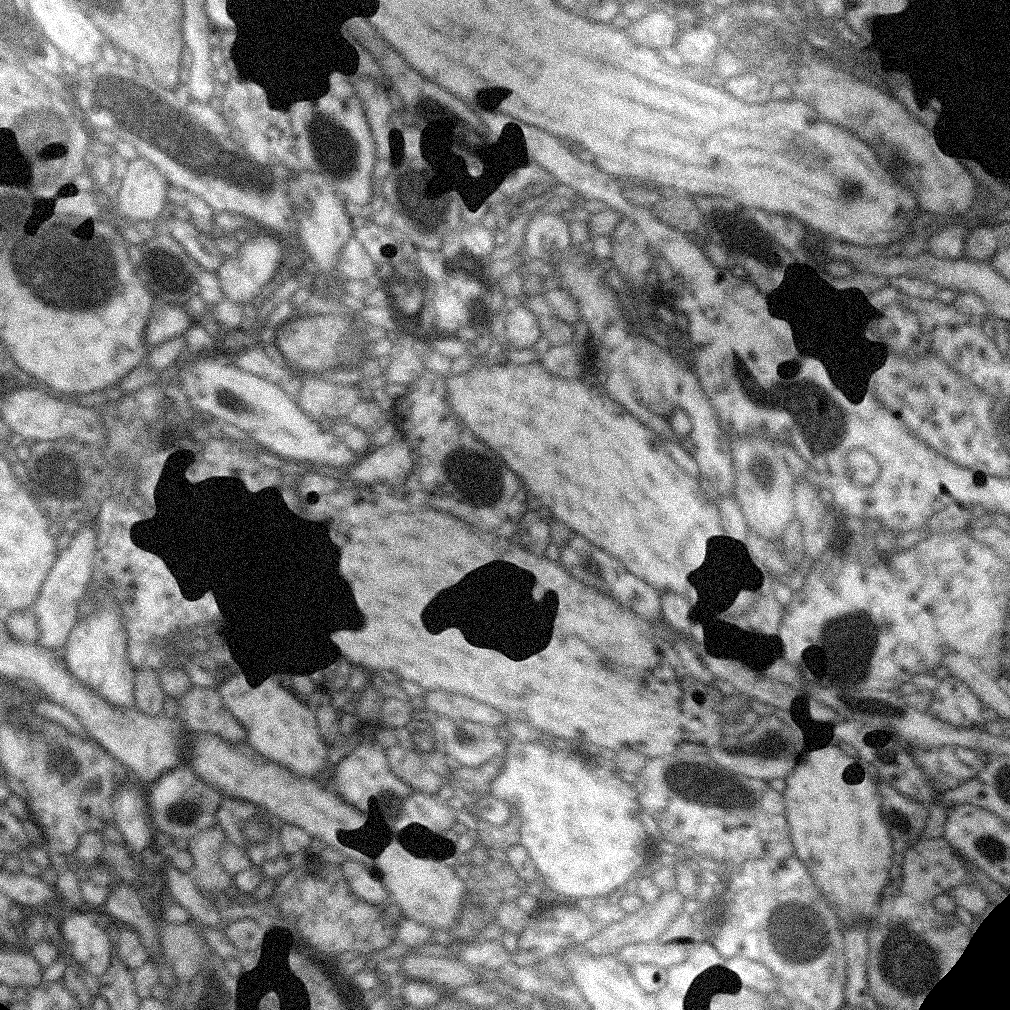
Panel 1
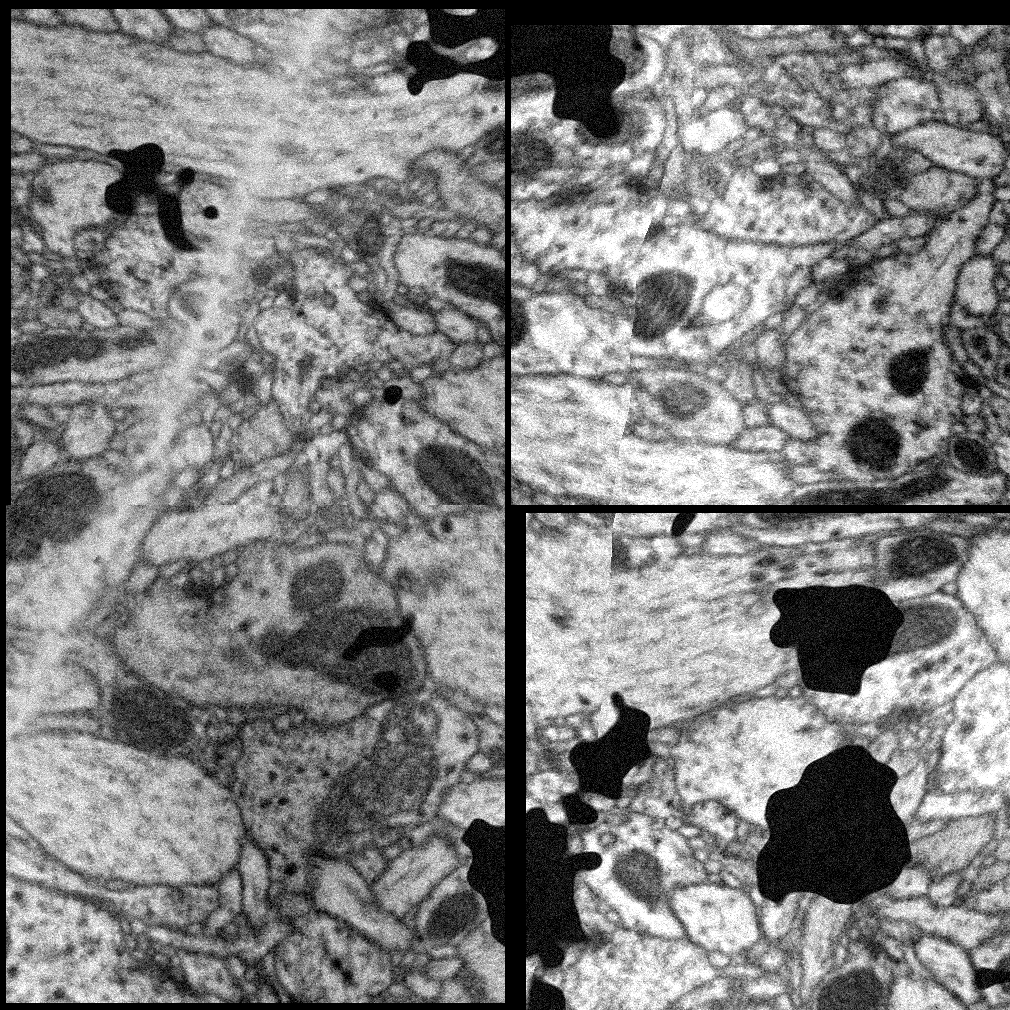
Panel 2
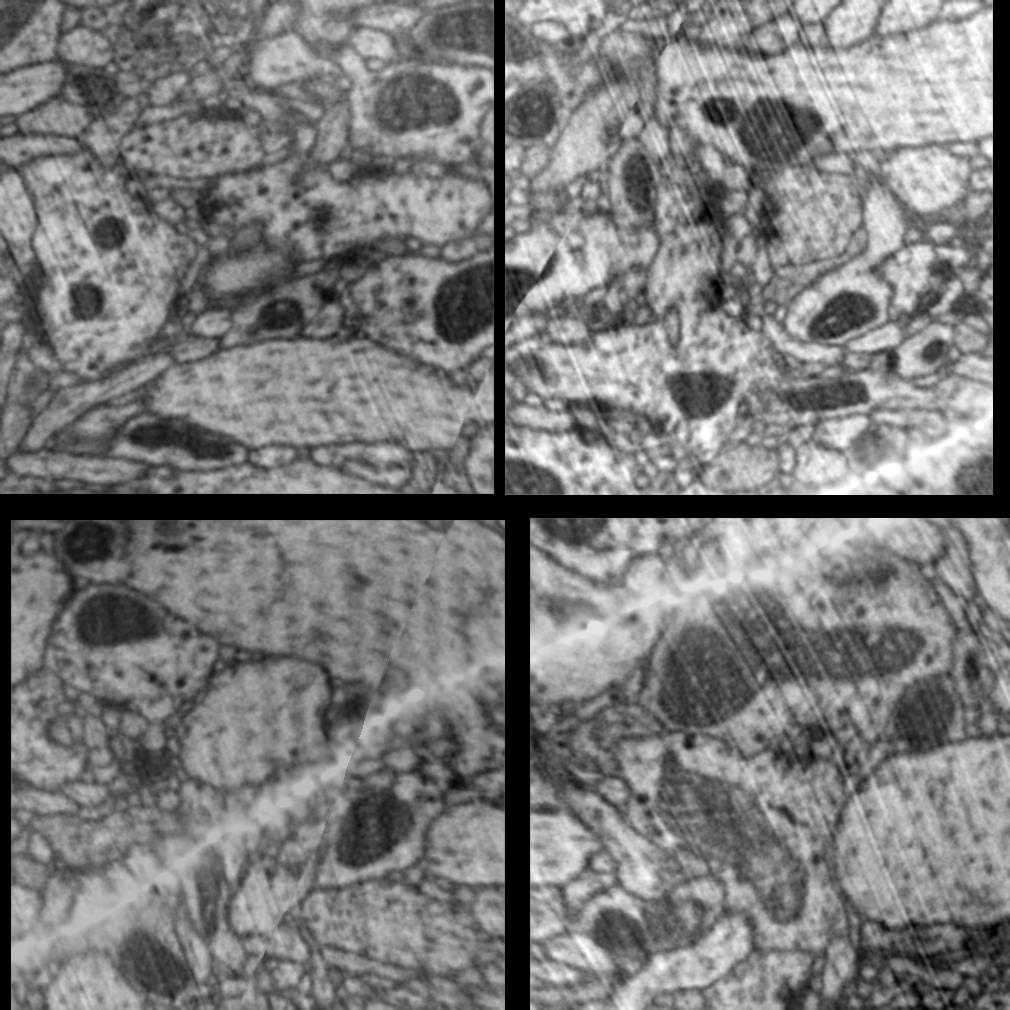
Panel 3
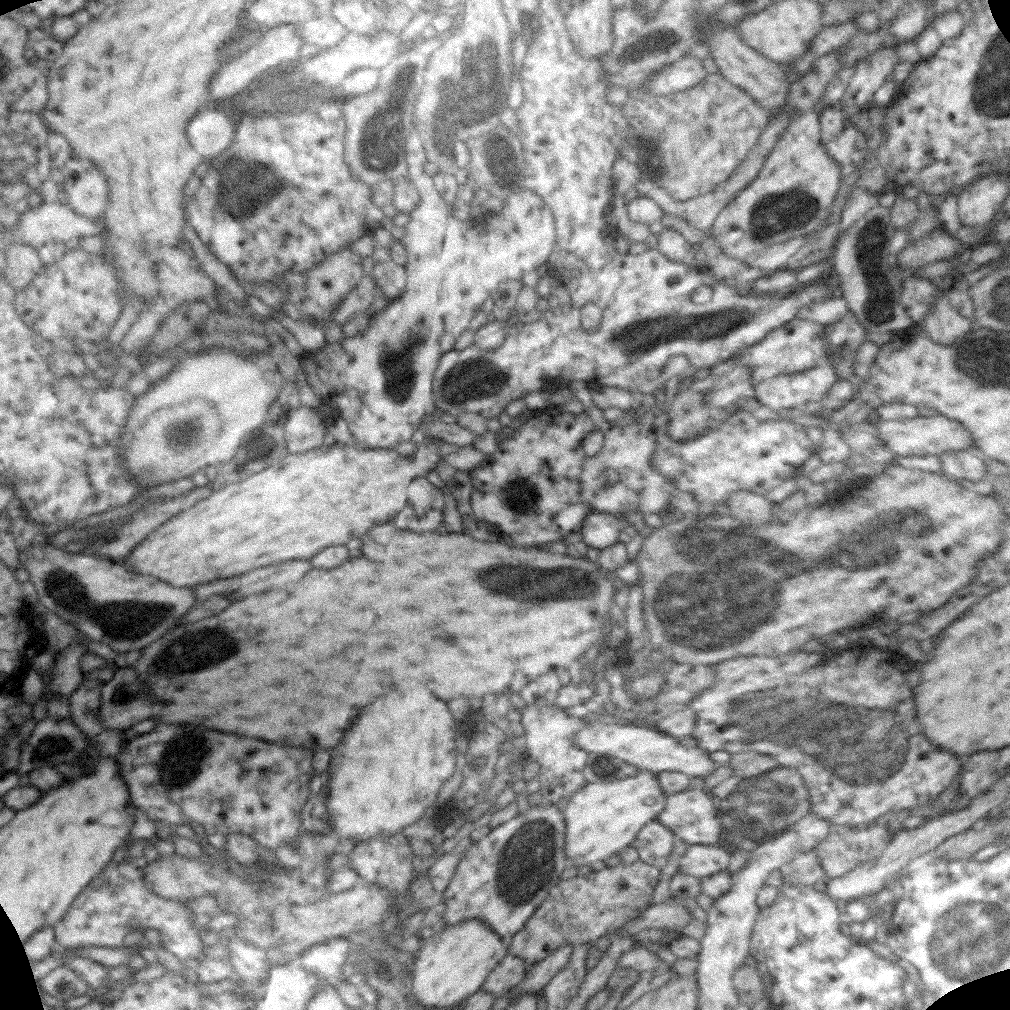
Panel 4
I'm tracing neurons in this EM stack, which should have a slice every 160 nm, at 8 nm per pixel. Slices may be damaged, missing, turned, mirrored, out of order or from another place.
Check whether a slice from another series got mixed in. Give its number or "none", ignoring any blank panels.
none

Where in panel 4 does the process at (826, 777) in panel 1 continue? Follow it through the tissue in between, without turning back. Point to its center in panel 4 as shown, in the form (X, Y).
(26, 878)

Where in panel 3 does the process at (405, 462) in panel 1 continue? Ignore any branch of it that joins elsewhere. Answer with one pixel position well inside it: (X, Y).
(644, 577)

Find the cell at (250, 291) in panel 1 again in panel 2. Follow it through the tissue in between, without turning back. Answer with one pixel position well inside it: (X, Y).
(195, 445)

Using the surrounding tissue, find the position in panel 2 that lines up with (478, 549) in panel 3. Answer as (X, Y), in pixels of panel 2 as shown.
(550, 563)

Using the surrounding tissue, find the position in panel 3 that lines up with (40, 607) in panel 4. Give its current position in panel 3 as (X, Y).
(6, 397)

